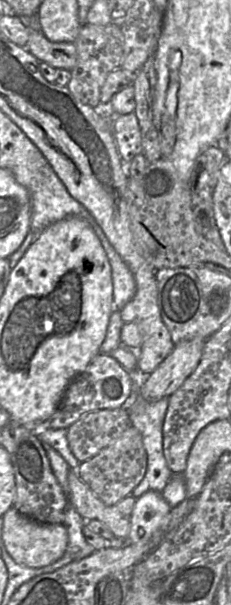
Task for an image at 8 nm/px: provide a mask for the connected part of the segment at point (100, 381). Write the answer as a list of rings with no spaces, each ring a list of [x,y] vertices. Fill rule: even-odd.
[[[99,353],[66,388],[59,407],[49,419],[50,427],[68,429],[81,416],[89,412],[121,408],[132,392],[133,383],[129,371],[110,354]]]

